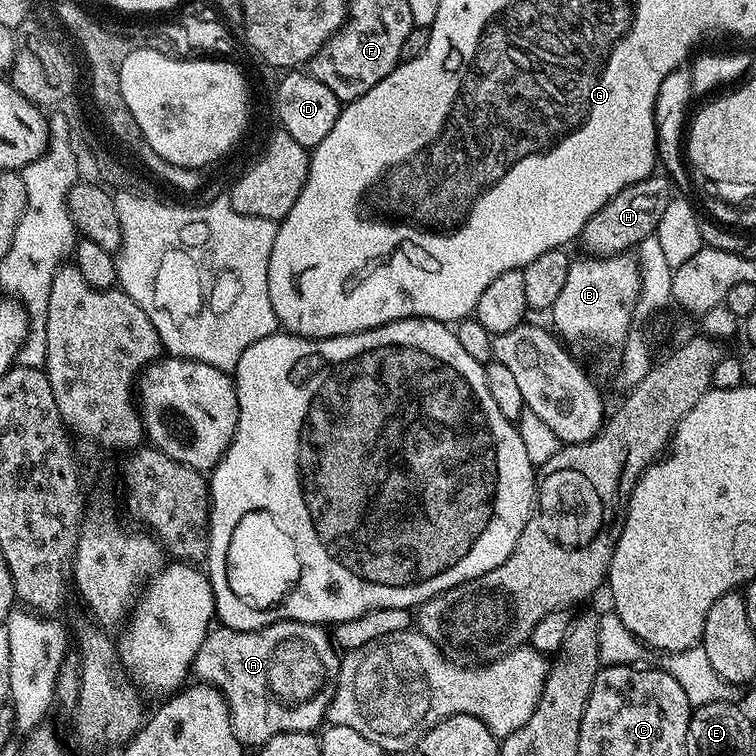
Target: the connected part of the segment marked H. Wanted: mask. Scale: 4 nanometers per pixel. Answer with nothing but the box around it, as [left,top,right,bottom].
[583,174,673,256]

